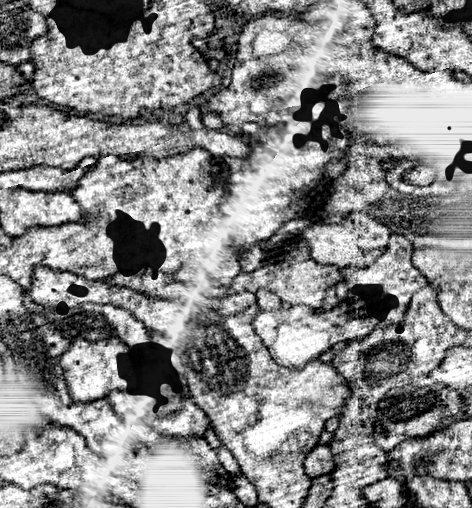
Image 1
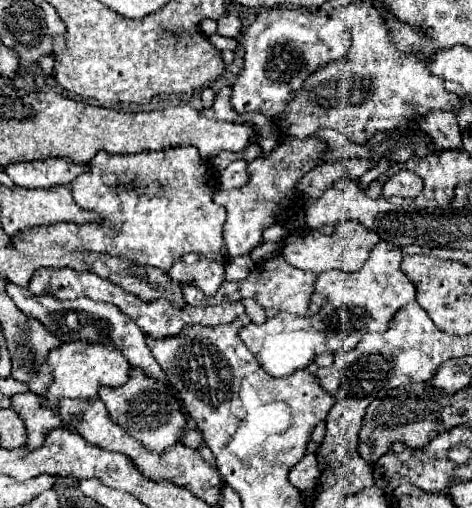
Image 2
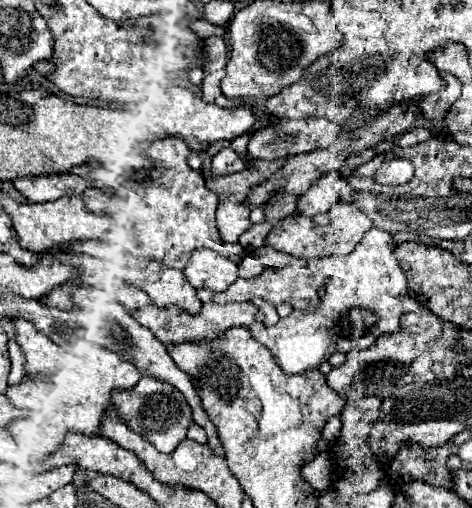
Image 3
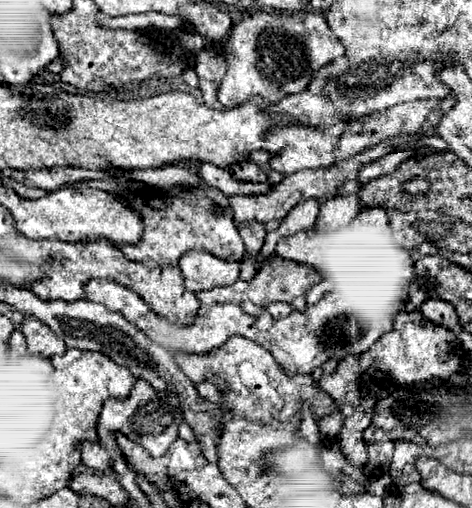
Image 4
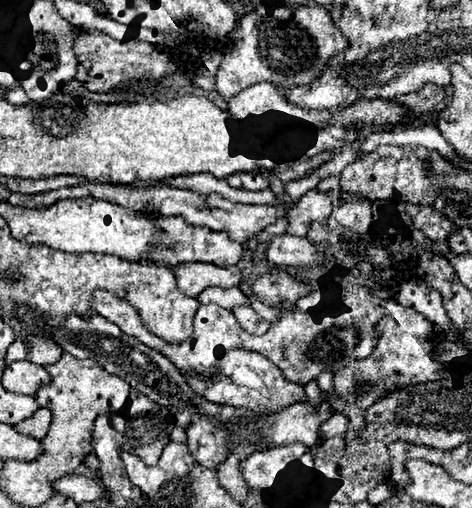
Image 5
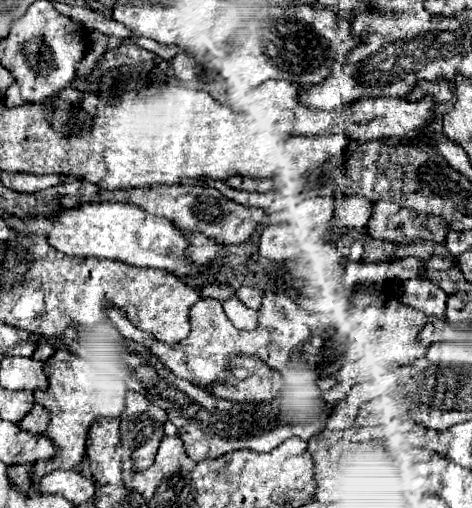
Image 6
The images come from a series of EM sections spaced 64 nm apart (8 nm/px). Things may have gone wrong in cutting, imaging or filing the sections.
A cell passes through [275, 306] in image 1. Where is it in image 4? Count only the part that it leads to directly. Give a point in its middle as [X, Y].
[264, 321]

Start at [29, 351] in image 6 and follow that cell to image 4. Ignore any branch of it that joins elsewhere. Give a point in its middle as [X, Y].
[18, 345]

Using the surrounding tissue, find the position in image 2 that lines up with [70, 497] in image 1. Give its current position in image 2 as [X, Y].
[61, 490]

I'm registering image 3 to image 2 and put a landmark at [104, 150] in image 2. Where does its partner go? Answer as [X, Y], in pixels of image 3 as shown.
[91, 152]

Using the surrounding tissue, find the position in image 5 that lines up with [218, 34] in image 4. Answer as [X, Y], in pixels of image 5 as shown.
[221, 27]

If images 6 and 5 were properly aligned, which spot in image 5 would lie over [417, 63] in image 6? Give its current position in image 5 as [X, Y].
[414, 63]

